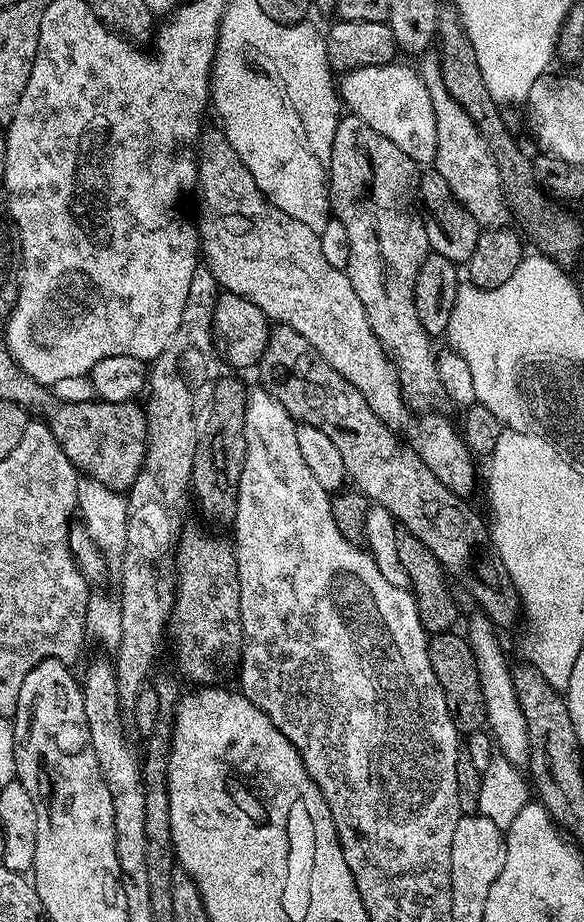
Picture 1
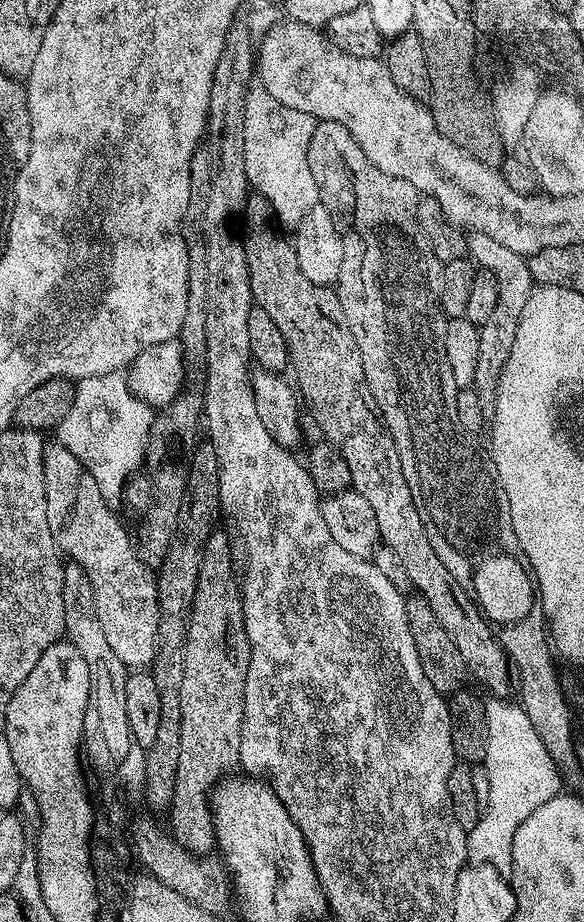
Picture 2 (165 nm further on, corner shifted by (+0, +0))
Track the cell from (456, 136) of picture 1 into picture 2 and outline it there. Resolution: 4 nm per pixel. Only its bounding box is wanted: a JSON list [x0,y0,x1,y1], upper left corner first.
[468,232,534,394]

